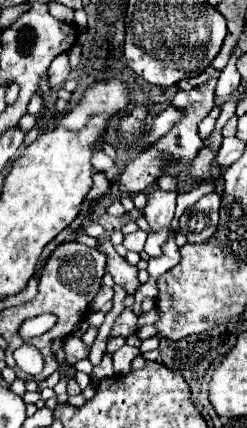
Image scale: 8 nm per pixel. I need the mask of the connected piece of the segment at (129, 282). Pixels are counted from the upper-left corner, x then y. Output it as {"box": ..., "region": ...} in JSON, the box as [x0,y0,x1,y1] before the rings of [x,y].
{"box":[100,240,140,296],"region":[[[102,240],[102,242],[100,242],[100,250],[102,250],[102,252],[106,254],[106,258],[108,258],[108,270],[110,270],[112,278],[114,278],[114,282],[116,282],[118,286],[126,288],[126,292],[134,296],[136,290],[138,290],[138,286],[140,286],[138,268],[132,266],[132,264],[128,264],[122,256],[118,256],[118,254],[114,252],[114,246],[112,246],[110,240]]]}

